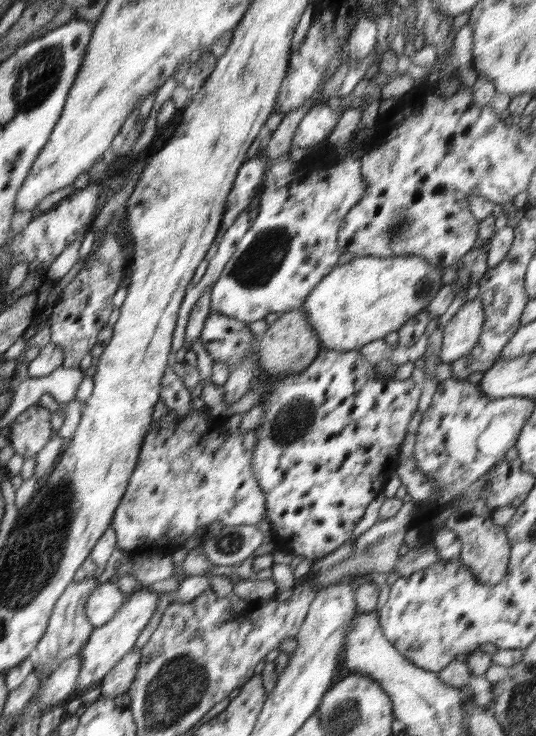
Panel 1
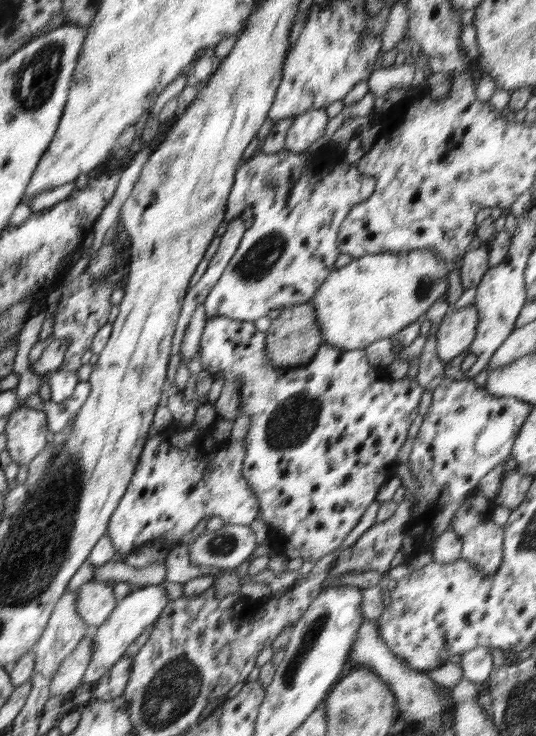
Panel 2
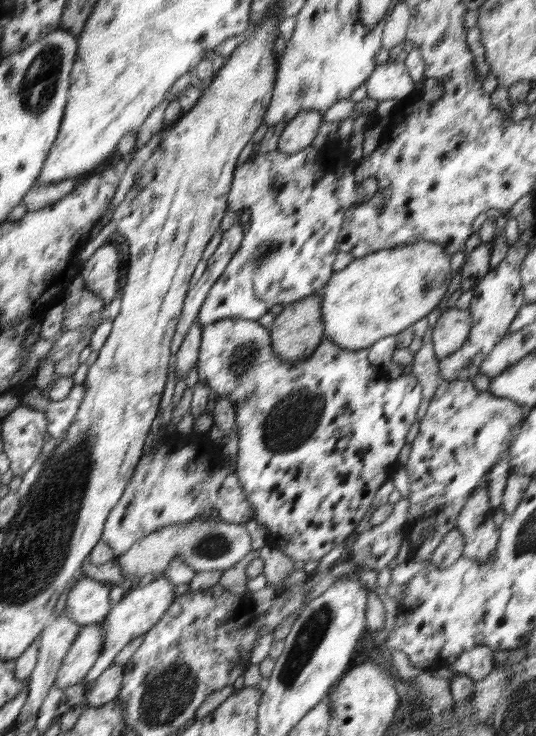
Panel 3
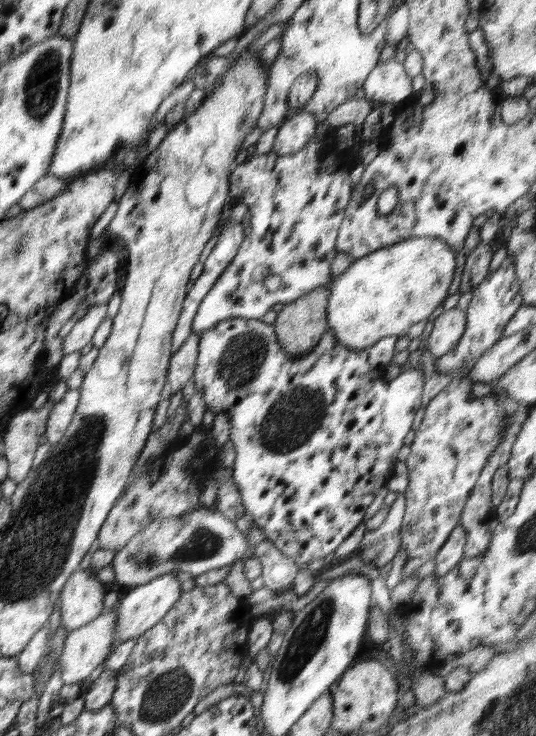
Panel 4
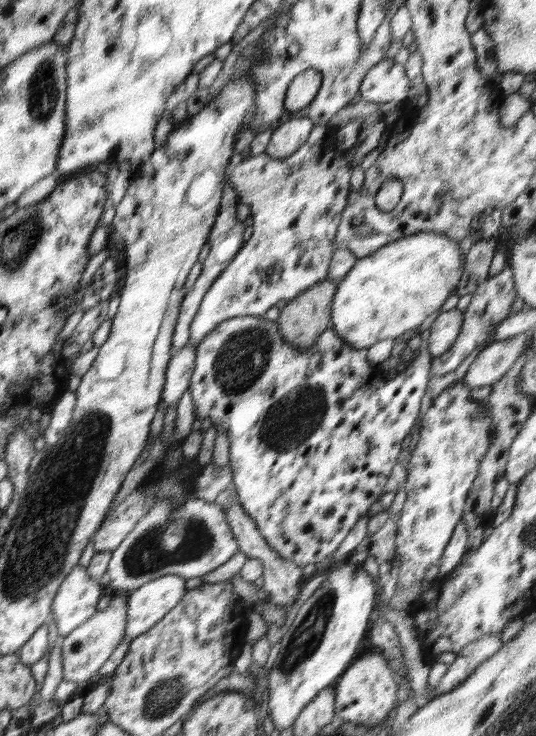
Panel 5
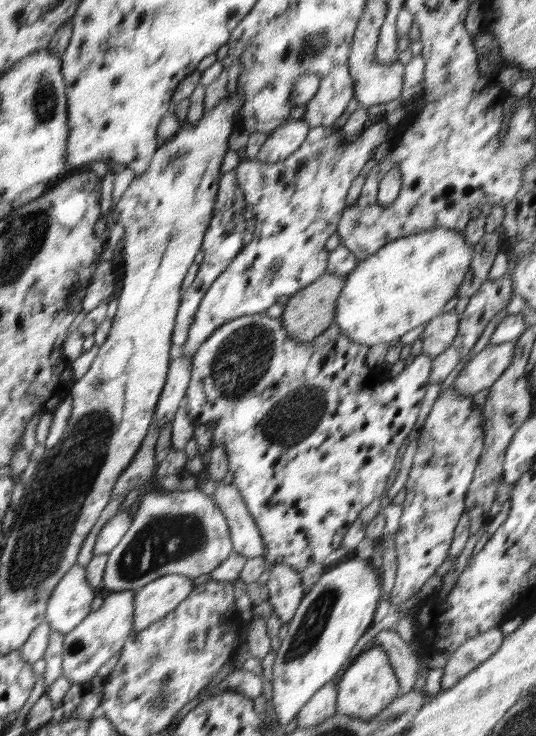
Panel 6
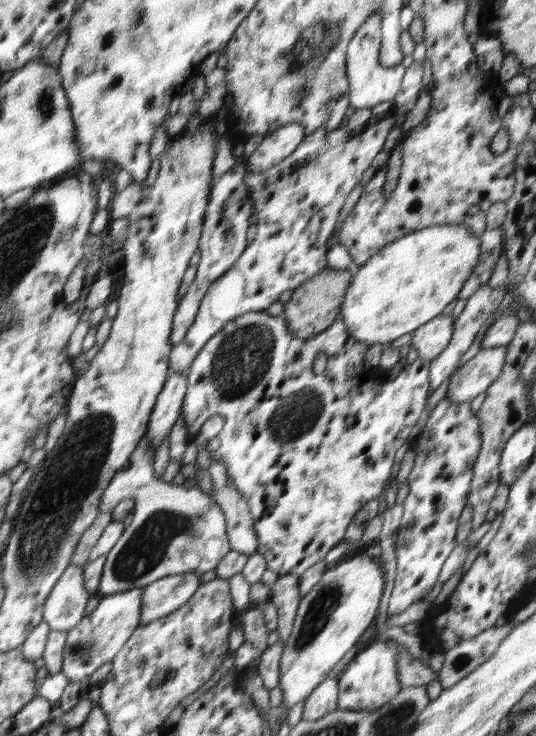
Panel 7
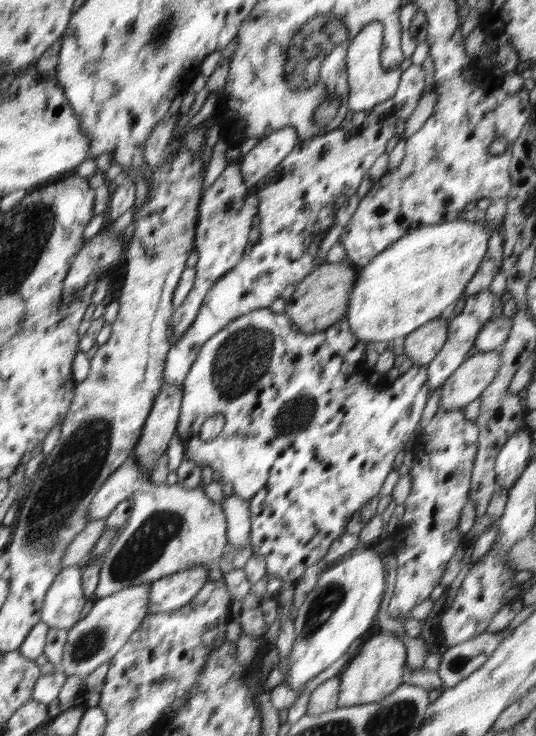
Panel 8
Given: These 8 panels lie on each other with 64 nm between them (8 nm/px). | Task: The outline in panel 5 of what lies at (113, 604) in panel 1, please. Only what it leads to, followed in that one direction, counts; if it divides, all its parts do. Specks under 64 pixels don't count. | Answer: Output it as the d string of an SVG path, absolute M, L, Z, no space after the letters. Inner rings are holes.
M84 567L74 568L63 580L55 596L52 612L59 636L71 634L98 612L102 584L94 580Z

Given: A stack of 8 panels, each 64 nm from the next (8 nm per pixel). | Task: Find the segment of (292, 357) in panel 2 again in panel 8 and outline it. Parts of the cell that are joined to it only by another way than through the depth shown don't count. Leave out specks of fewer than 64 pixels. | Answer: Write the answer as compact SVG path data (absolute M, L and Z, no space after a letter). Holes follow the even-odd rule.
M349 259L338 264L324 263L295 285L295 291L285 307L285 313L293 322L293 326L305 335L326 330L332 324L346 318L349 297L356 279L355 267Z

